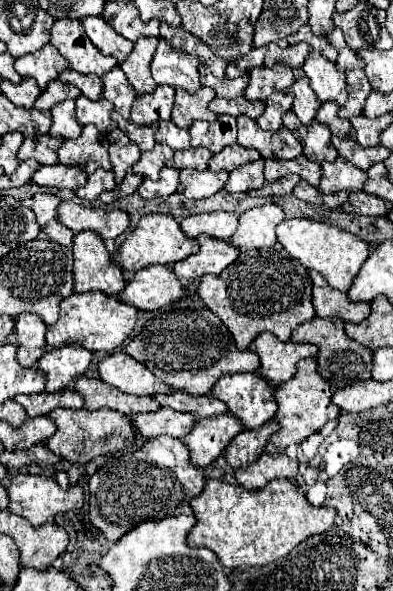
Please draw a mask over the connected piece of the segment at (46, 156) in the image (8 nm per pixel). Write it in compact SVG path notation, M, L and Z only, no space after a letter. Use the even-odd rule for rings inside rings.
M50 134L28 136L18 150L18 158L20 160L34 158L38 164L56 164L58 162L56 152L60 144L62 144L62 136L50 136Z

